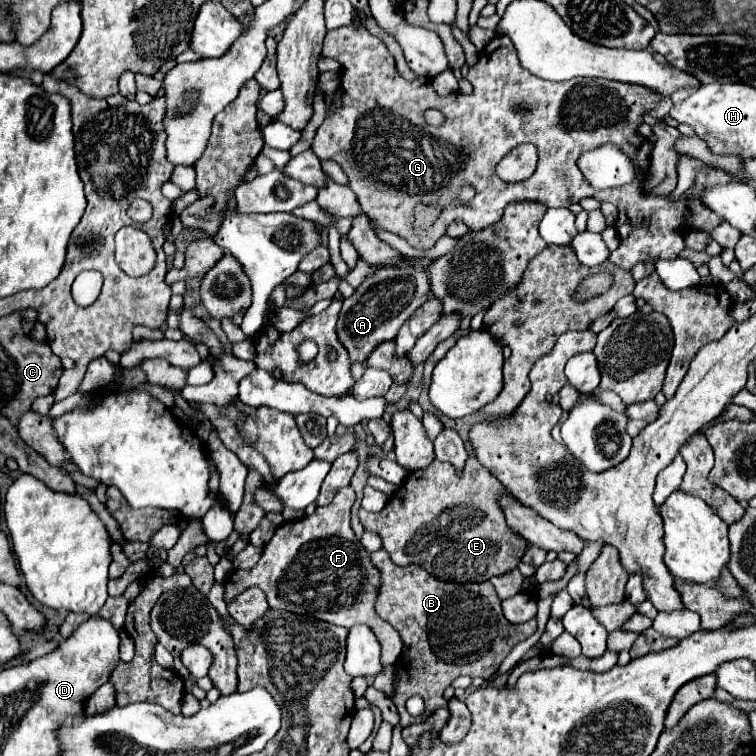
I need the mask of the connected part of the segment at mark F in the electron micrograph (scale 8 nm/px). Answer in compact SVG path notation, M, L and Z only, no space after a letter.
M343 487L329 505L317 507L313 515L279 525L273 539L263 547L261 559L255 567L233 569L229 573L223 599L225 603L231 603L245 589L259 587L267 595L271 609L311 615L347 629L353 625L367 625L381 643L383 665L395 663L401 655L403 641L399 631L375 613L373 601L379 587L379 571L371 565L365 547L353 535L349 525L353 501L353 489Z

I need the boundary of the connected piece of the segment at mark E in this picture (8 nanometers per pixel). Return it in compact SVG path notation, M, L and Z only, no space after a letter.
M473 455L461 473L449 463L433 461L425 469L411 471L379 513L361 511L361 523L381 537L383 549L397 565L417 563L441 581L483 581L515 569L529 545L505 523L499 505L503 495L507 489Z

